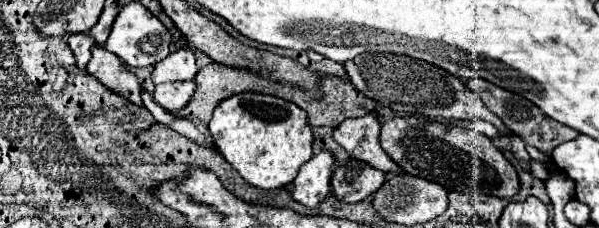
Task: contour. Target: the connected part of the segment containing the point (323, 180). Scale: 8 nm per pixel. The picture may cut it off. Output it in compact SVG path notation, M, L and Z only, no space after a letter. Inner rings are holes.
M319 151L313 155L301 169L293 181L291 197L293 201L315 209L331 191L329 181L333 175L333 155L329 151Z

